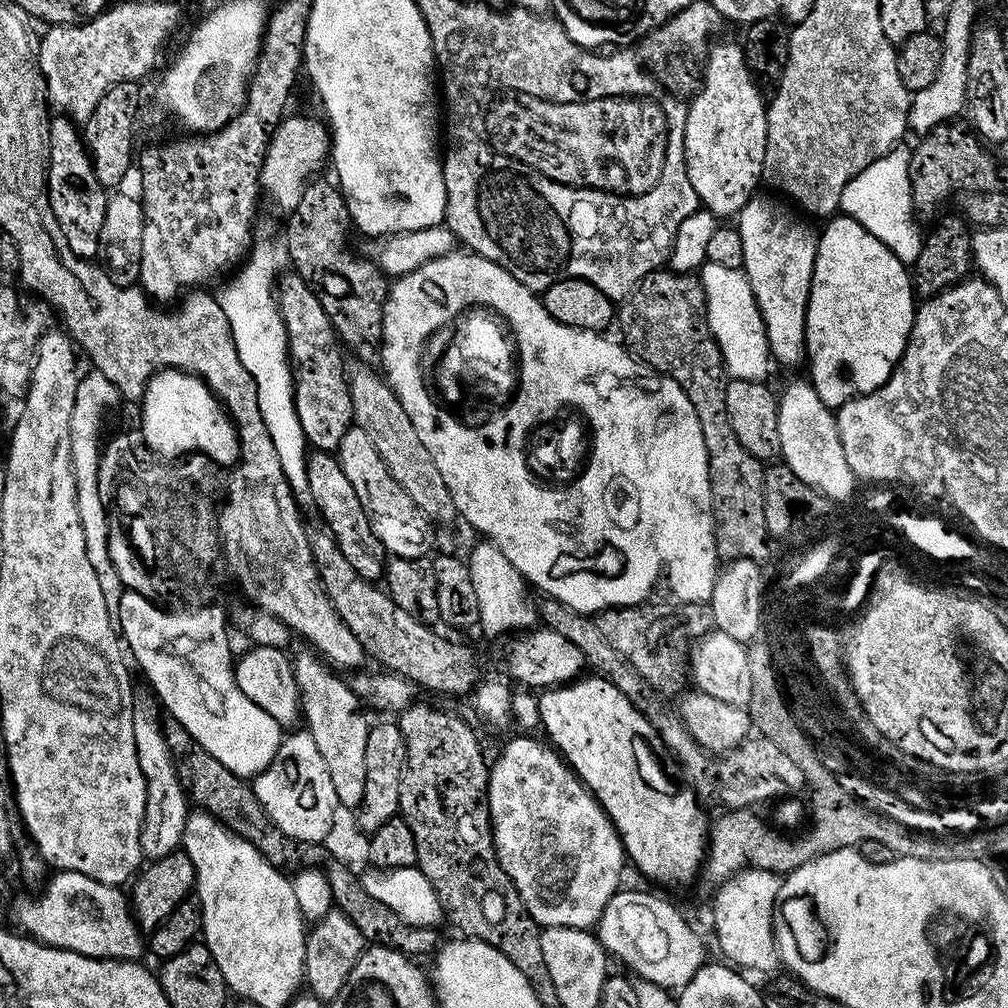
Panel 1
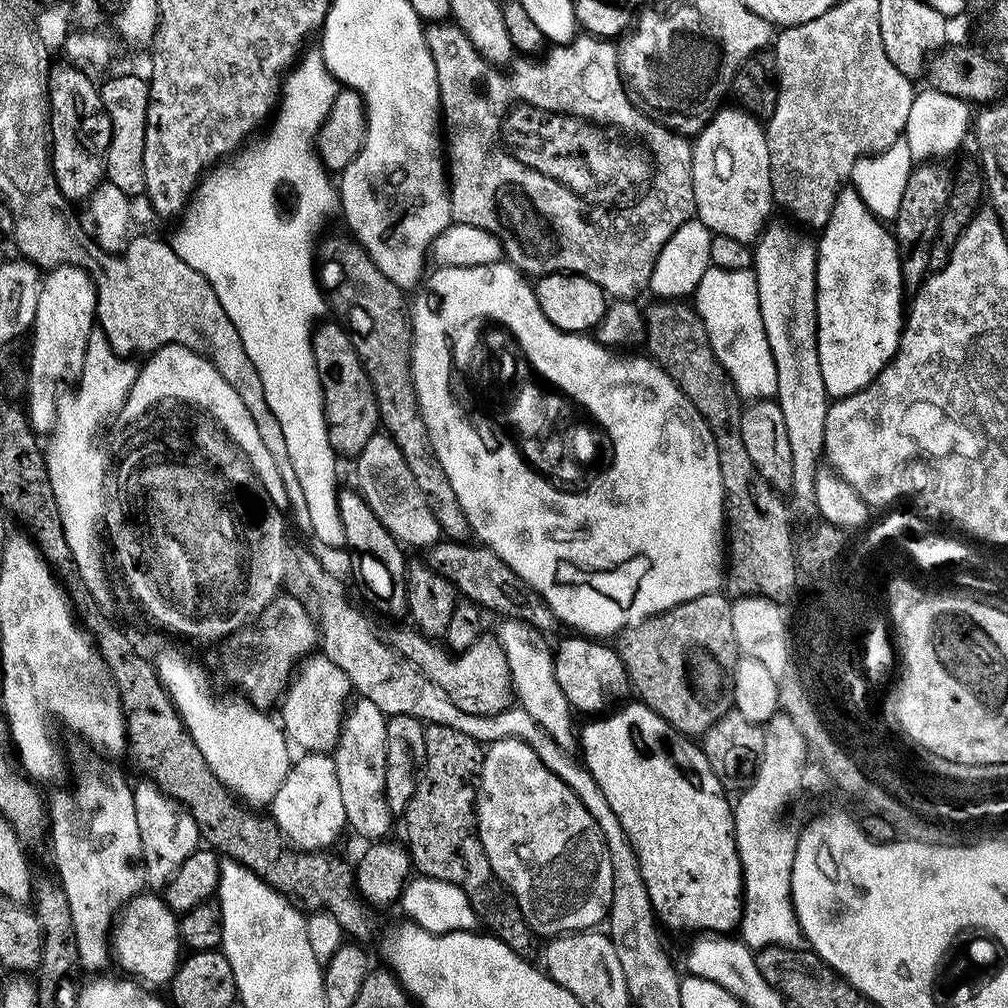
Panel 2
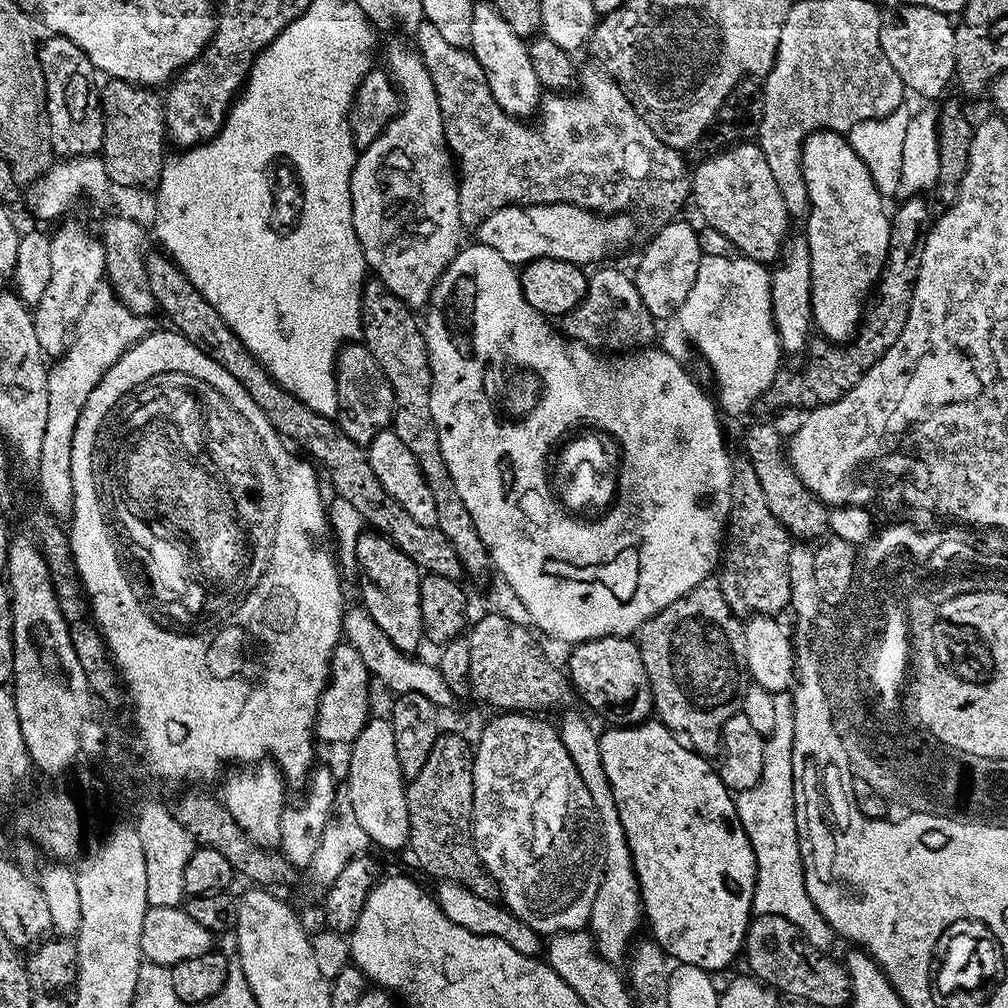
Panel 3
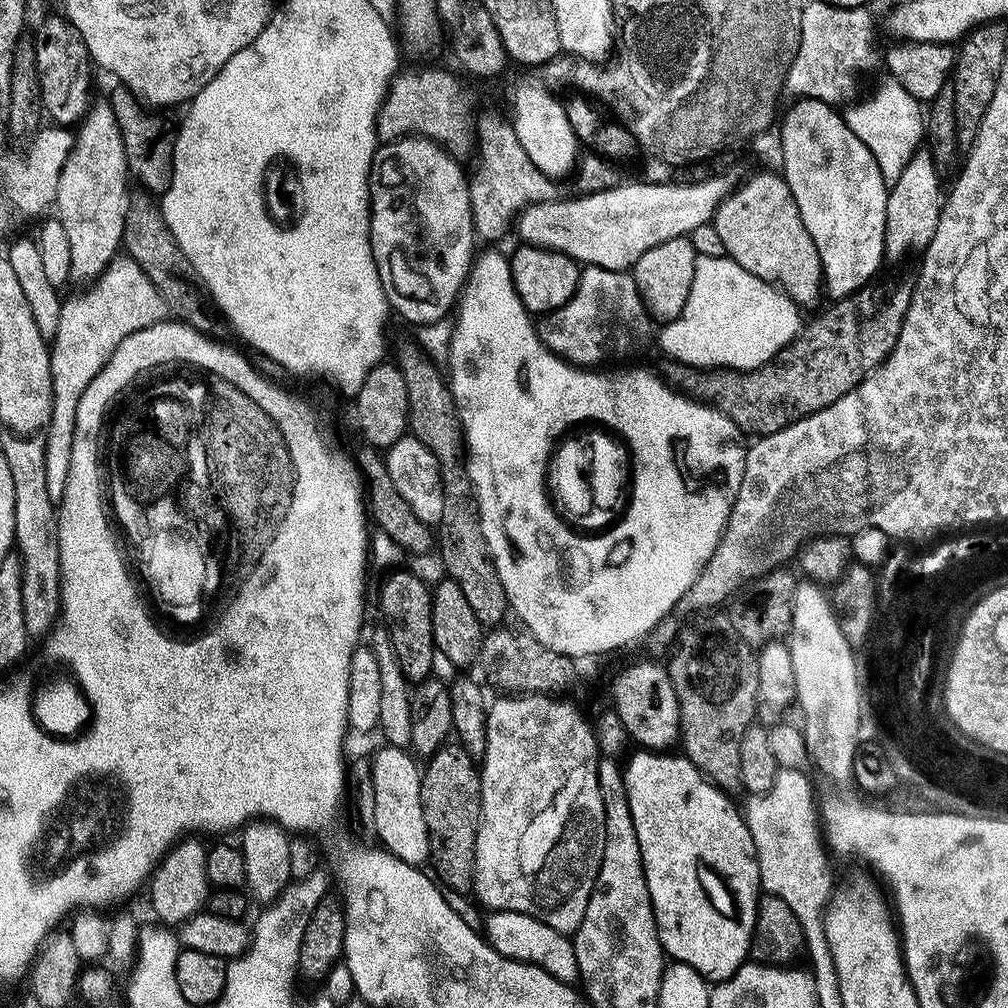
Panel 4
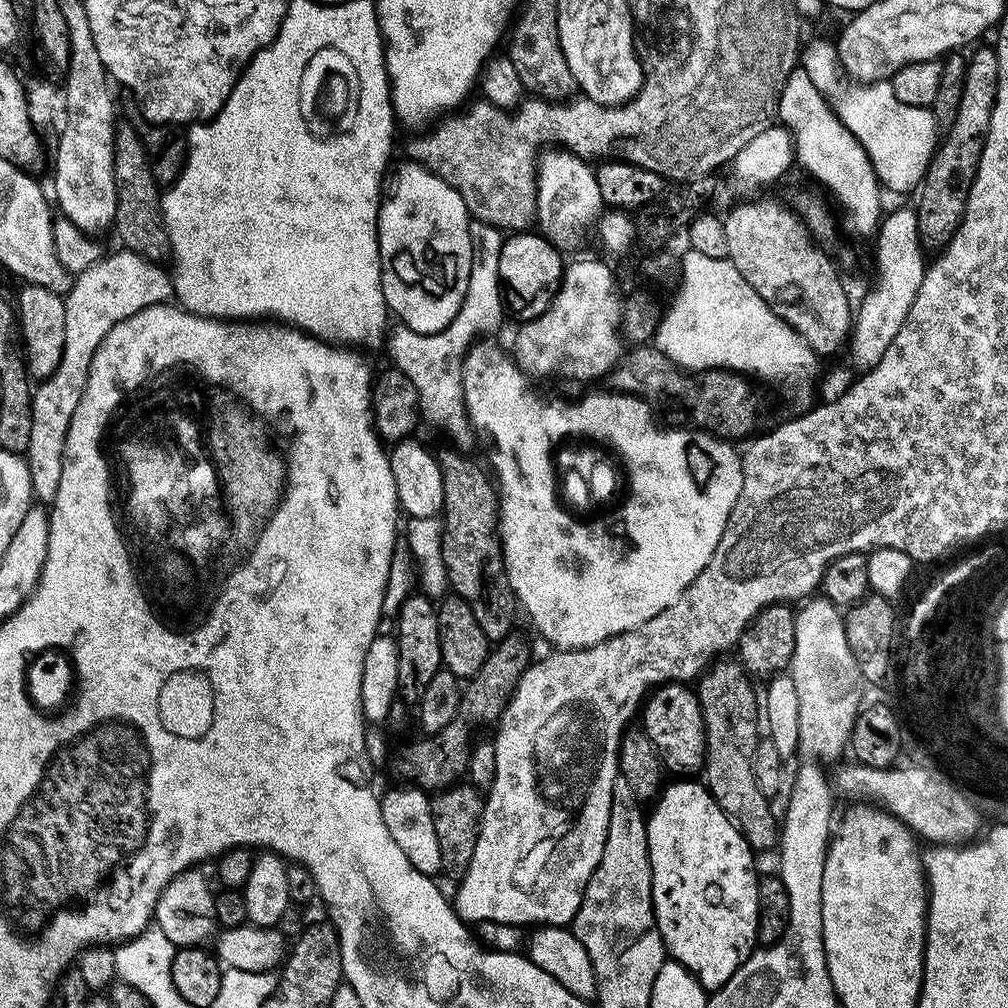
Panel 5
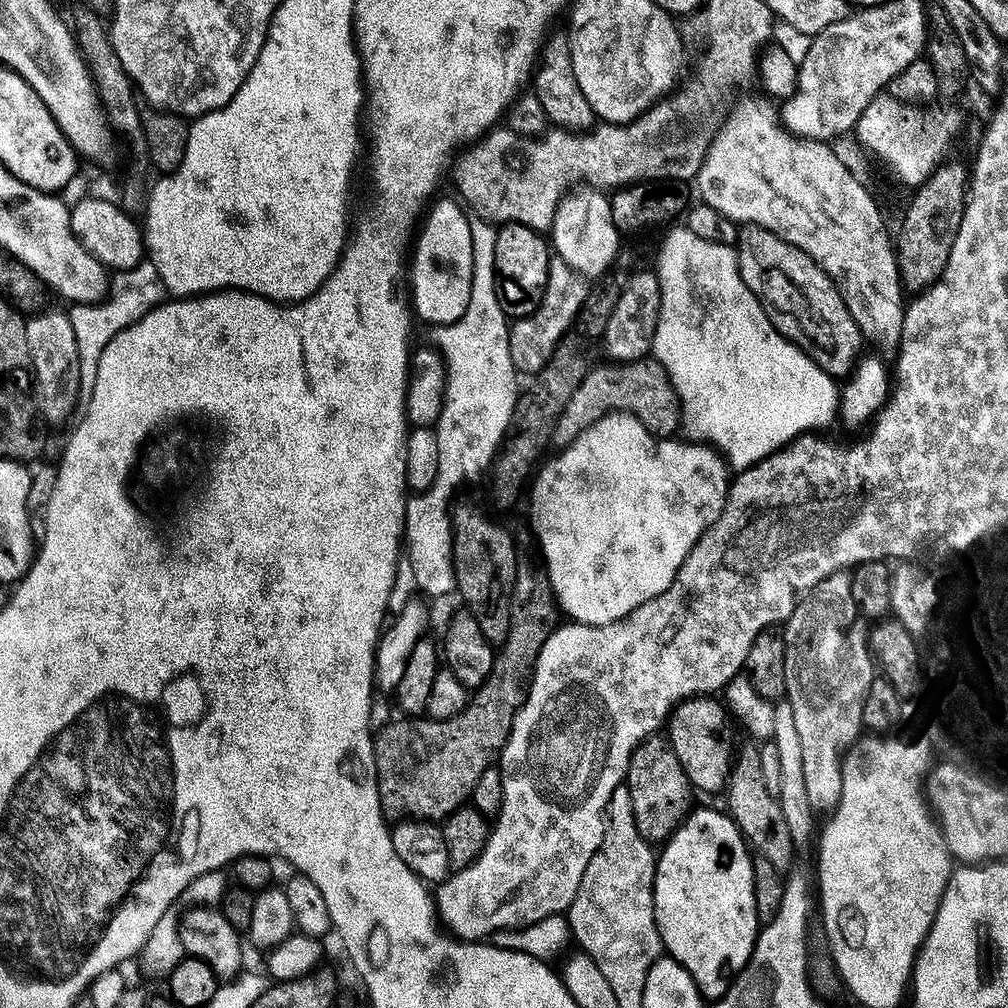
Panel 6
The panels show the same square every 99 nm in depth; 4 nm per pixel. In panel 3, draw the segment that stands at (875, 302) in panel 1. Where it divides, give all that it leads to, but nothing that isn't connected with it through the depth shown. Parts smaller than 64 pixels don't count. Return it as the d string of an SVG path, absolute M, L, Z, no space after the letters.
M821 130L810 133L800 151L800 165L810 211L806 217L809 258L812 263L812 317L819 335L829 342L847 342L856 335L862 320L860 303L864 295L873 291L888 259L892 244L892 226L889 213L884 213L885 197L874 186L870 170L858 158L851 143L841 133Z

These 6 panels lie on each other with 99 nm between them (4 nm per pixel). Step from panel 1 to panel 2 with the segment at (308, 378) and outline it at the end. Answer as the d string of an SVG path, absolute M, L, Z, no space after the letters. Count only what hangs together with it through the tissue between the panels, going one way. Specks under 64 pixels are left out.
M324 324L315 325L312 334L312 347L316 354L316 369L320 385L324 391L324 417L328 420L328 441L336 451L337 457L355 458L359 456L362 446L370 442L370 438L377 435L380 423L380 405L376 402L376 395L372 383L356 352L352 348L352 338L348 335L345 325Z

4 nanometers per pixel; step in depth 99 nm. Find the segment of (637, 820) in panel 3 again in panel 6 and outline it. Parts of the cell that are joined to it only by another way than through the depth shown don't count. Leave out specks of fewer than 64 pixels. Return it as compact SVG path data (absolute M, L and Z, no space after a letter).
M700 808L688 813L684 820L672 832L672 835L663 842L656 858L656 877L654 878L654 922L658 926L660 943L663 951L683 966L696 983L696 988L705 1001L711 1002L726 994L732 980L747 966L755 948L758 931L758 917L754 906L754 870L752 869L753 853L750 851L743 834L733 822L727 811L716 808Z

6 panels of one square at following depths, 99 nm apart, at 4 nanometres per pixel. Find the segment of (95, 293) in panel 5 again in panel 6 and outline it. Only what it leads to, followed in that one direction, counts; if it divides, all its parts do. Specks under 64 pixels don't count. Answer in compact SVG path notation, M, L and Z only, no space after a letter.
M144 258L133 269L117 271L110 280L110 291L99 303L73 303L67 309L67 316L74 328L77 339L78 366L80 367L80 385L84 390L91 390L98 374L98 358L102 350L122 330L138 323L151 308L165 303L166 289L158 270L154 270L151 260Z

